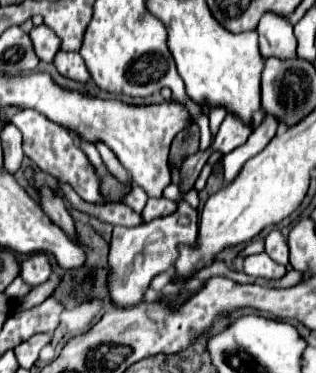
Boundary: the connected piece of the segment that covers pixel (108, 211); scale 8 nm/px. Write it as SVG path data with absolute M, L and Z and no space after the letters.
M60 183L60 191L64 193L64 197L70 201L72 209L86 213L90 217L96 217L100 223L106 225L124 225L124 227L136 227L142 225L144 219L140 213L132 211L130 207L122 205L122 203L110 203L110 205L94 205L94 203L86 203L82 197L76 195L76 191L68 185L68 183Z

